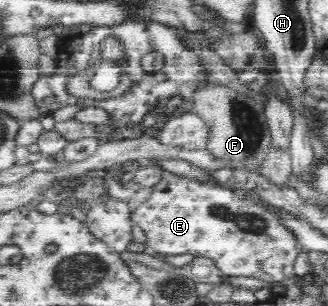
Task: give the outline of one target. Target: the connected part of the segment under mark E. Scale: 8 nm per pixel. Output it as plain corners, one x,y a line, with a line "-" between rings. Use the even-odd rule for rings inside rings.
164,172
163,180
155,185
149,198
131,213
131,223
146,234
148,246
165,256
194,255
211,259
222,275
255,277
266,283
278,283
296,276
293,266
303,251
295,235
285,229
272,212
244,200
238,190
208,186

